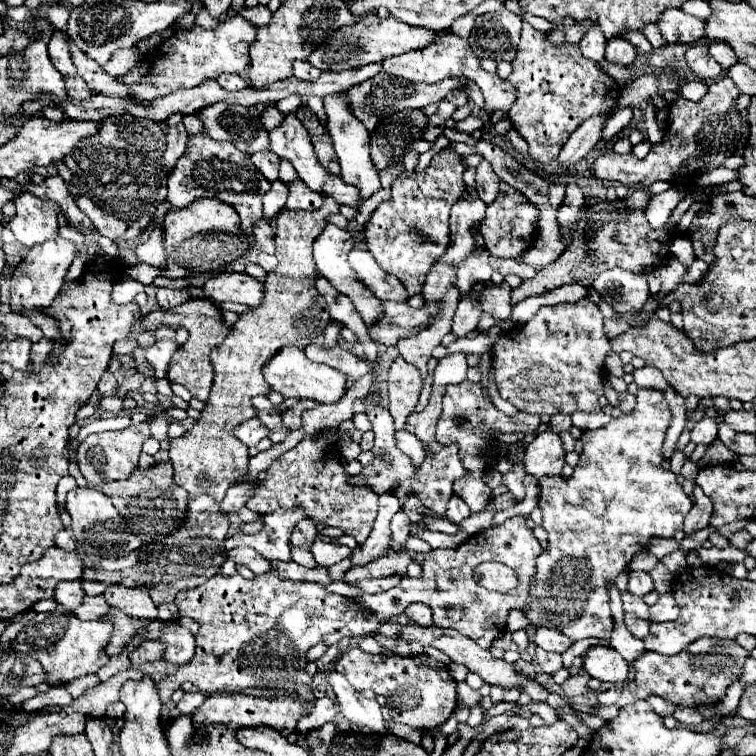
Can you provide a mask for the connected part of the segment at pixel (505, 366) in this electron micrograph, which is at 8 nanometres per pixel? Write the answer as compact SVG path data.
M582 299L576 303L558 303L542 307L528 323L516 325L514 329L502 333L502 337L492 347L492 367L496 387L502 399L512 403L522 413L536 415L570 415L574 411L598 413L598 399L604 393L602 389L602 367L604 357L610 351L610 343L606 347L602 339L608 339L602 331L602 313L590 299Z

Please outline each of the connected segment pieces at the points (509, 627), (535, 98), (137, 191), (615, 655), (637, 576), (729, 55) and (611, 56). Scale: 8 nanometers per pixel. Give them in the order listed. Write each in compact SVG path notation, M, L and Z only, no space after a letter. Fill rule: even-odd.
M516 609L512 610L509 613L507 622L508 623L506 623L506 630L510 633L525 629L529 626L528 620L526 619L524 613Z
M526 21L522 25L522 39L512 67L508 81L516 89L516 101L510 107L508 119L528 141L530 157L542 165L558 157L572 131L576 131L592 115L602 115L604 111L614 109L620 97L618 83L604 75L596 61L588 61L580 53L578 43L554 45L546 33L540 33Z
M134 115L106 117L94 135L76 143L64 163L72 171L72 185L92 199L100 209L128 221L130 229L122 239L136 237L150 221L156 207L166 199L168 169L164 165L166 135L150 119Z
M590 647L584 655L584 669L588 675L606 683L624 683L630 673L630 665L614 647Z
M630 571L628 593L636 595L636 597L644 597L650 591L654 591L654 581L652 581L650 573L646 573L646 571Z
M712 41L708 47L710 47L710 55L722 65L722 69L728 69L728 67L732 67L732 65L738 63L738 57L736 57L734 49L728 43L724 43L724 41Z
M614 37L614 39L608 41L606 61L630 67L636 61L636 47L628 39L624 39L624 37Z

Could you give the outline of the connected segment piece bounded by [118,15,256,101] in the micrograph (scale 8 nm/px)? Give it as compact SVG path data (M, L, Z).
M242 15L220 23L214 31L206 31L196 25L190 31L176 31L172 37L164 39L158 49L144 55L142 63L118 81L130 85L134 97L152 101L176 89L198 87L204 79L216 79L220 73L242 73L250 65L248 51L254 41L256 27Z

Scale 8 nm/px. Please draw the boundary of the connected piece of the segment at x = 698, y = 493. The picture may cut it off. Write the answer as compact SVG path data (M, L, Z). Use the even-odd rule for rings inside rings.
M698 485L694 487L692 495L694 495L694 505L686 515L684 529L682 529L684 533L694 533L694 531L706 527L712 517L712 499L708 499L708 495L704 495L704 491Z

